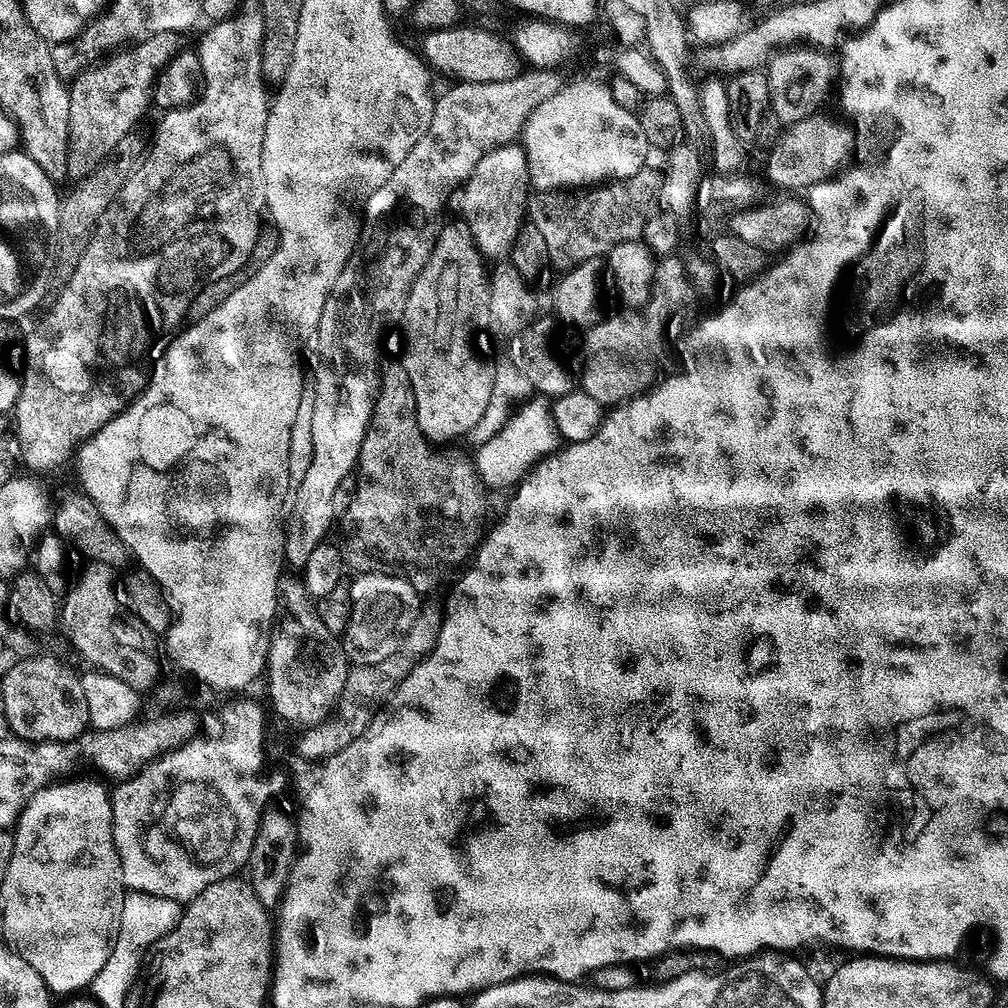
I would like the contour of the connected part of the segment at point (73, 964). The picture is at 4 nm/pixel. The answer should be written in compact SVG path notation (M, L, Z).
M28 864L28 868L16 868L16 892L12 892L12 904L8 904L8 920L24 932L24 944L32 952L24 952L21 958L38 970L49 993L79 993L76 991L87 989L98 970L106 966L110 947L108 900L110 894L104 889L104 876L96 868L84 868L84 864Z

